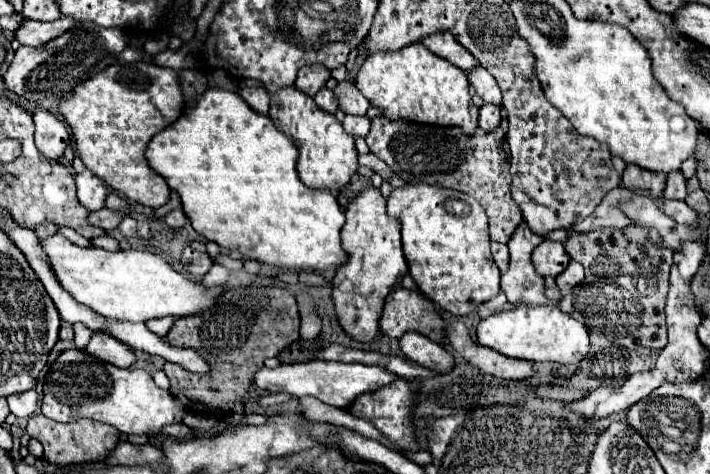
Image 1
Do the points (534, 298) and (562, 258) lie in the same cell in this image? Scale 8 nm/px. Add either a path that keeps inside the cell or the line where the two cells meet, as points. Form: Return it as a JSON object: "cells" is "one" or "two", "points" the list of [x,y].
{"cells":"two","points":[[544,237],[542,243],[532,252],[531,261],[534,265],[535,273],[541,274],[543,277],[545,277]]}

